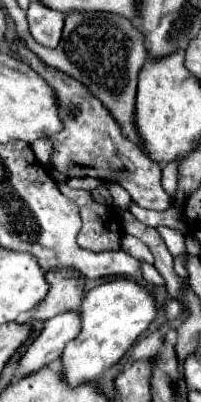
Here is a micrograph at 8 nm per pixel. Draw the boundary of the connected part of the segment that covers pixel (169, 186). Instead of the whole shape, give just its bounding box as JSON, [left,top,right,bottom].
[162,163,180,197]

